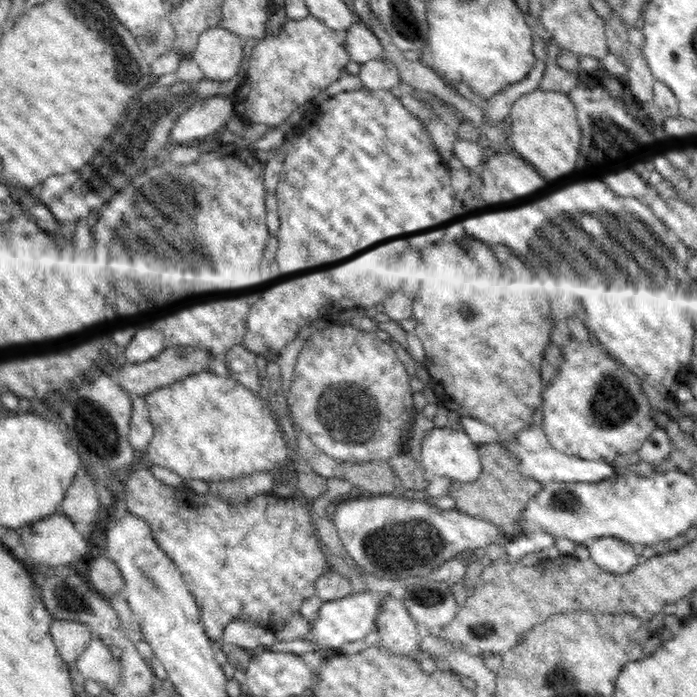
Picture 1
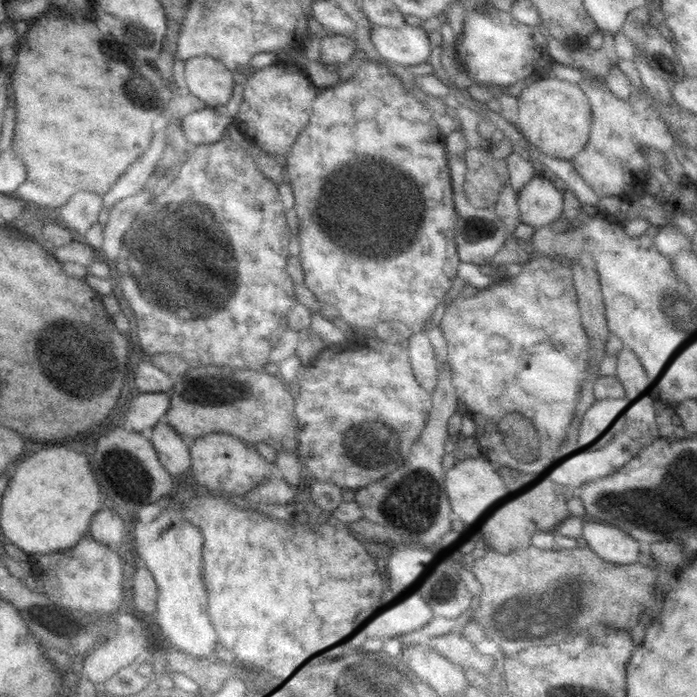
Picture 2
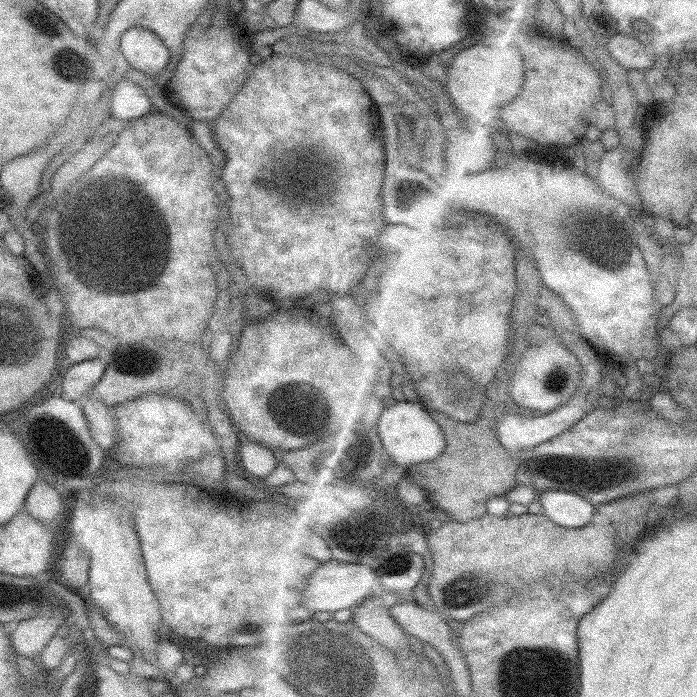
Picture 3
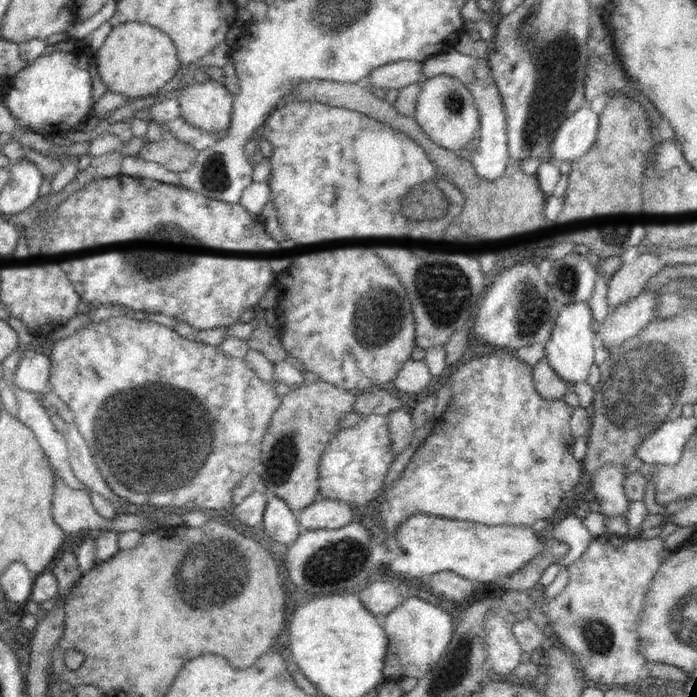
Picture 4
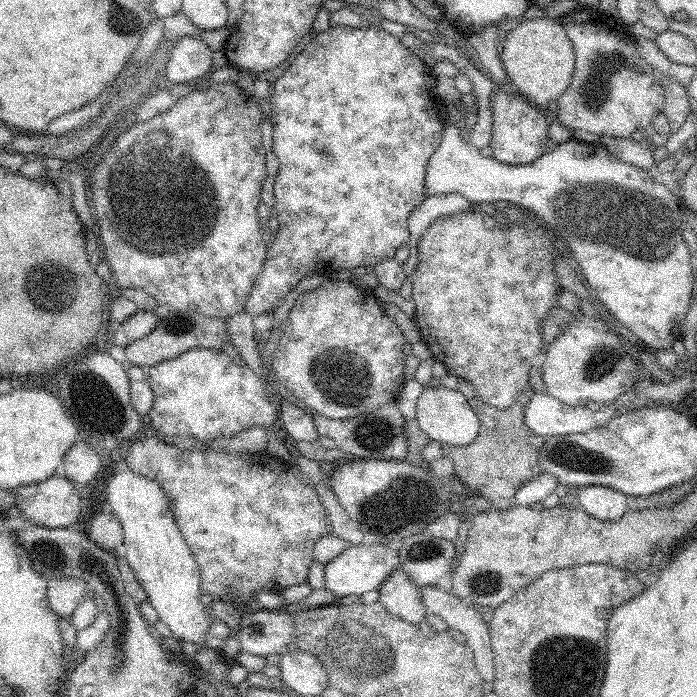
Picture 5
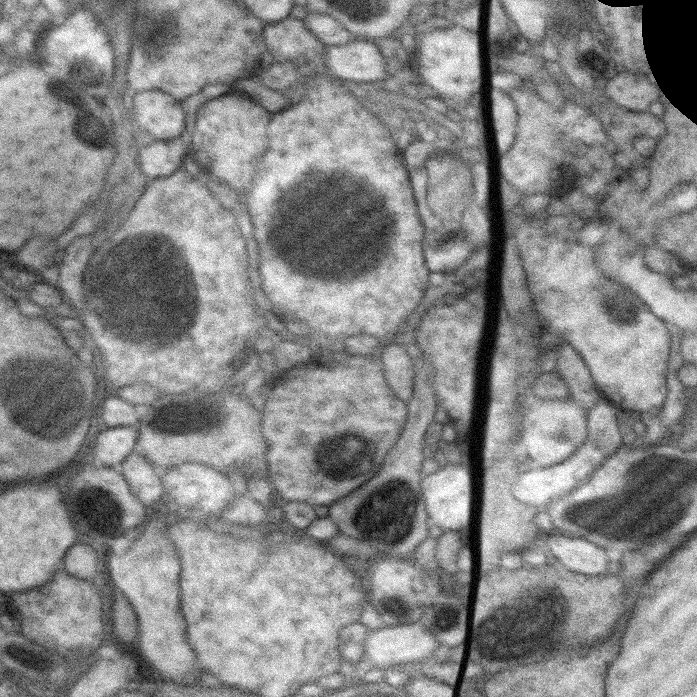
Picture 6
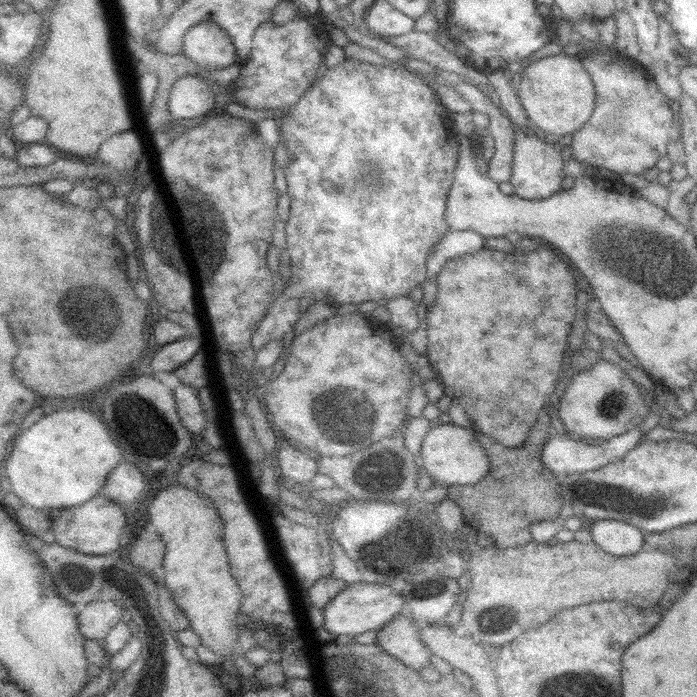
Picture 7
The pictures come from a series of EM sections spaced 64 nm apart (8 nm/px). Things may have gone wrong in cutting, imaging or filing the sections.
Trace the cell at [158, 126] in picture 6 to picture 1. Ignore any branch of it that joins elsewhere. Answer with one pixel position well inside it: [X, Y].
[221, 55]

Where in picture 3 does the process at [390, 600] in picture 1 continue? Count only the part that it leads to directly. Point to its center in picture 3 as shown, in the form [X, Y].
[372, 616]

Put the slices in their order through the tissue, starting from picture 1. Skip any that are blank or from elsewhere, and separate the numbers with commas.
1, 5, 7, 3, 4, 2, 6

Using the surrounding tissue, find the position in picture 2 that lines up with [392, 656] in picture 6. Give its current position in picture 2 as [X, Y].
[392, 624]

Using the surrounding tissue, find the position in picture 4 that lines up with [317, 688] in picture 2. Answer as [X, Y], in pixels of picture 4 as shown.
[613, 445]

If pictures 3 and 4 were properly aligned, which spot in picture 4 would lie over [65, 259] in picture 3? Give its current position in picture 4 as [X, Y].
[161, 496]

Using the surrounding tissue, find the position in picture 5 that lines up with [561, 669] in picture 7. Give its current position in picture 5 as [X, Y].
[549, 634]

